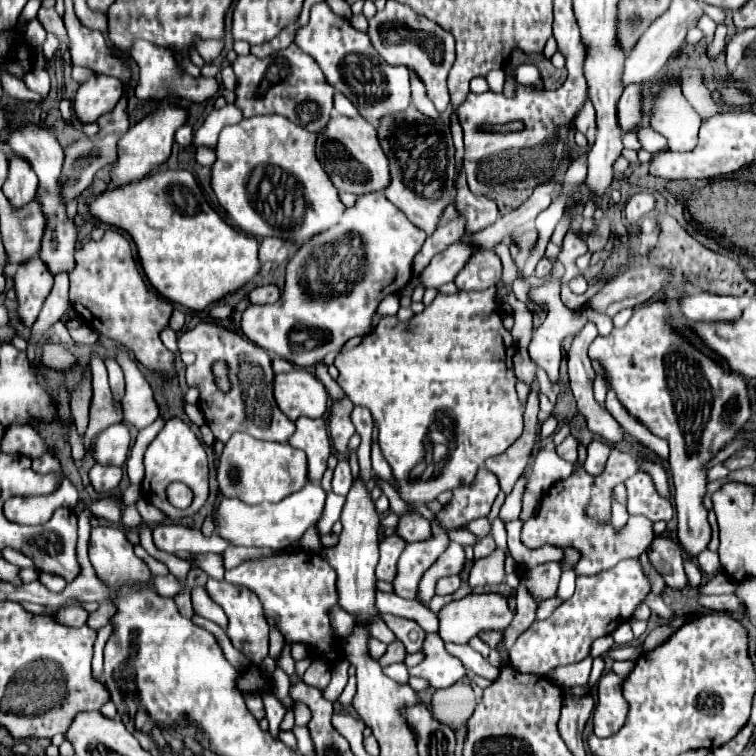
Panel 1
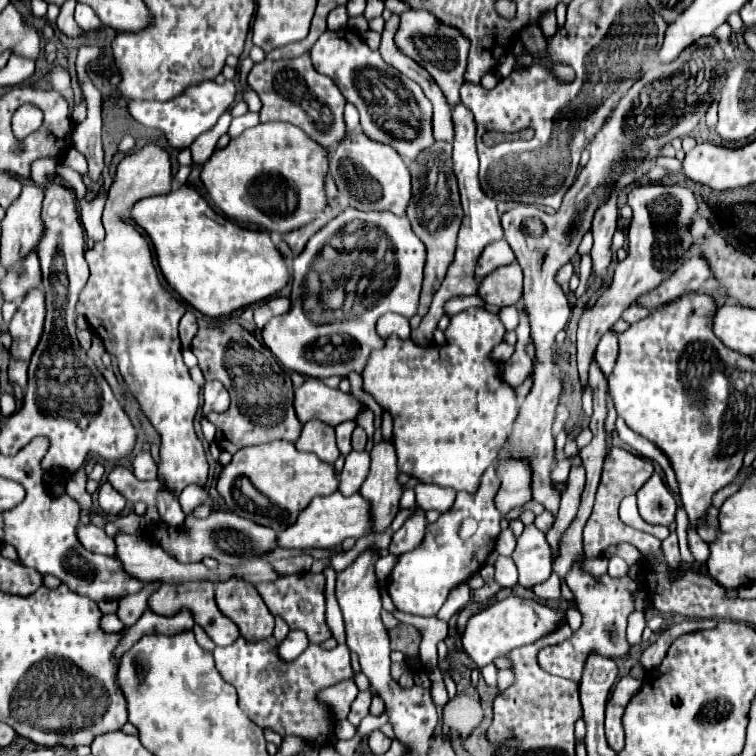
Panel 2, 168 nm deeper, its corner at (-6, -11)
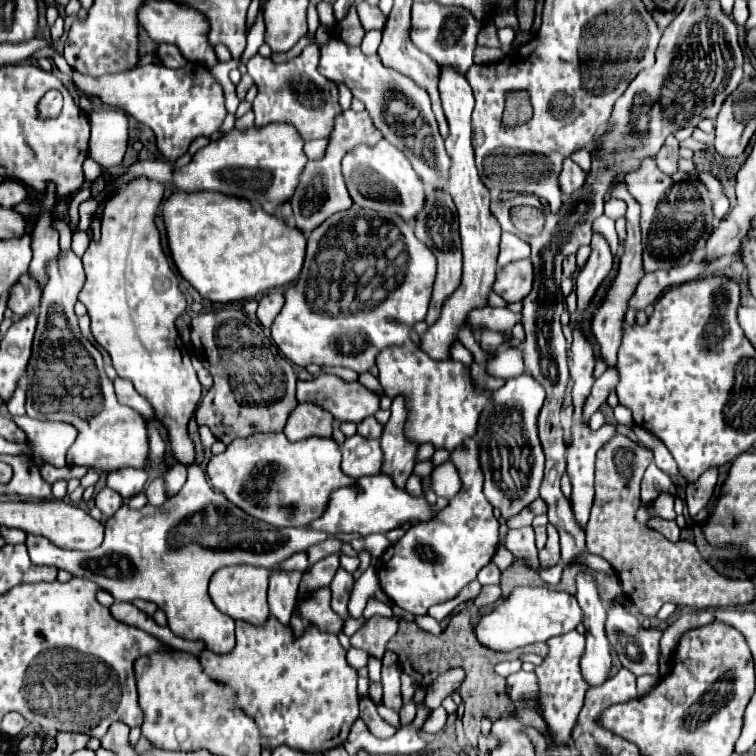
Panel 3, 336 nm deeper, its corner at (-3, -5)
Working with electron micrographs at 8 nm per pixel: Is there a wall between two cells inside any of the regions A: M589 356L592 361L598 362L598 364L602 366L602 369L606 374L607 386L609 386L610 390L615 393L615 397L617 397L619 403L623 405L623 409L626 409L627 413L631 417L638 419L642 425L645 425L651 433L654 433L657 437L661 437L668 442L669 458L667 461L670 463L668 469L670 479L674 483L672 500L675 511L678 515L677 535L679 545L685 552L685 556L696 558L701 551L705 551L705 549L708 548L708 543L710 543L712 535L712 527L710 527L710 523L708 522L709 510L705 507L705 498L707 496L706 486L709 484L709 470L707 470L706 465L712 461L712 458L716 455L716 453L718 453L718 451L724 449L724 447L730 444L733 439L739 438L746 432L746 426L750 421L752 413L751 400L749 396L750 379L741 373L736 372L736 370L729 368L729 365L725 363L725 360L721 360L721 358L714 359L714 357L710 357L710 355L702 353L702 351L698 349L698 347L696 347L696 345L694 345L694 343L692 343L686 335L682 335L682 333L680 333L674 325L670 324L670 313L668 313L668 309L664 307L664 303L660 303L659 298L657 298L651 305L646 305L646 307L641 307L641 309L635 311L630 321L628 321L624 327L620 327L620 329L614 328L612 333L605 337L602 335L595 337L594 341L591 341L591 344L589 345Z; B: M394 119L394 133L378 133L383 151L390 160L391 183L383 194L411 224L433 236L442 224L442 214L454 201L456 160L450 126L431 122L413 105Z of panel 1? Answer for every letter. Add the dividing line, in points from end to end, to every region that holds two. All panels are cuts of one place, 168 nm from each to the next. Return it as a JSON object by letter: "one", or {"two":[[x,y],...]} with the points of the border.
{"A":"one","B":"one"}

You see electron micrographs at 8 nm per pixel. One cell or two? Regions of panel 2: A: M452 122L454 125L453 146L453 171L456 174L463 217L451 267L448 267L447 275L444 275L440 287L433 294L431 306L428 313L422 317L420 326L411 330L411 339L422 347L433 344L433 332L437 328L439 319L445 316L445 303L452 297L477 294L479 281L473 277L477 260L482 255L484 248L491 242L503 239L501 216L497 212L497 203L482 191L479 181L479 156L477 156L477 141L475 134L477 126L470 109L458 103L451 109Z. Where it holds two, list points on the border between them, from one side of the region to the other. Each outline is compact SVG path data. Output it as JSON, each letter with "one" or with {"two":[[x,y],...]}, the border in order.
{"A":"one"}

